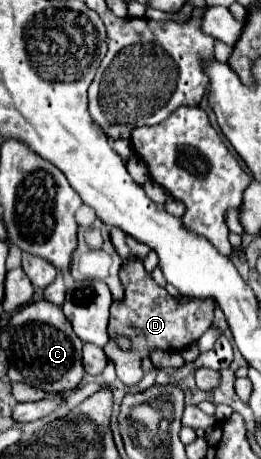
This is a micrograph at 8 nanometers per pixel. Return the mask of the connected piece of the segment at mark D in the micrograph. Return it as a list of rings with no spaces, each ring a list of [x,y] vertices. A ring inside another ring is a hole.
[[[130,259],[120,269],[120,281],[124,285],[124,301],[114,303],[110,307],[110,333],[122,333],[128,335],[134,343],[132,351],[120,351],[114,343],[108,343],[104,347],[106,355],[116,365],[118,379],[124,385],[136,385],[142,379],[142,365],[140,361],[148,355],[148,349],[162,349],[162,351],[180,351],[202,337],[212,325],[214,319],[214,301],[198,301],[188,299],[188,303],[178,303],[164,287],[154,283],[150,273],[146,273],[142,261]]]

